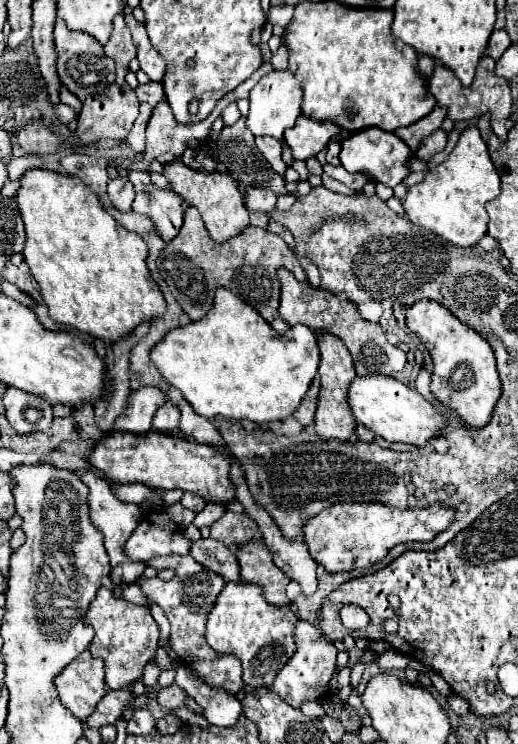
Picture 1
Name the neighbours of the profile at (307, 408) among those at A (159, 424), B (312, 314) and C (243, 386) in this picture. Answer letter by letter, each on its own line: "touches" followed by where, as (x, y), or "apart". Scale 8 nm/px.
A: apart
B: apart
C: touches (304, 395)

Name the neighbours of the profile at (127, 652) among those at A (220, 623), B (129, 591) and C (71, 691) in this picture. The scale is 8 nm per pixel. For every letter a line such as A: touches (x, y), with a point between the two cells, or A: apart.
A: apart
B: touches (135, 603)
C: touches (103, 665)

